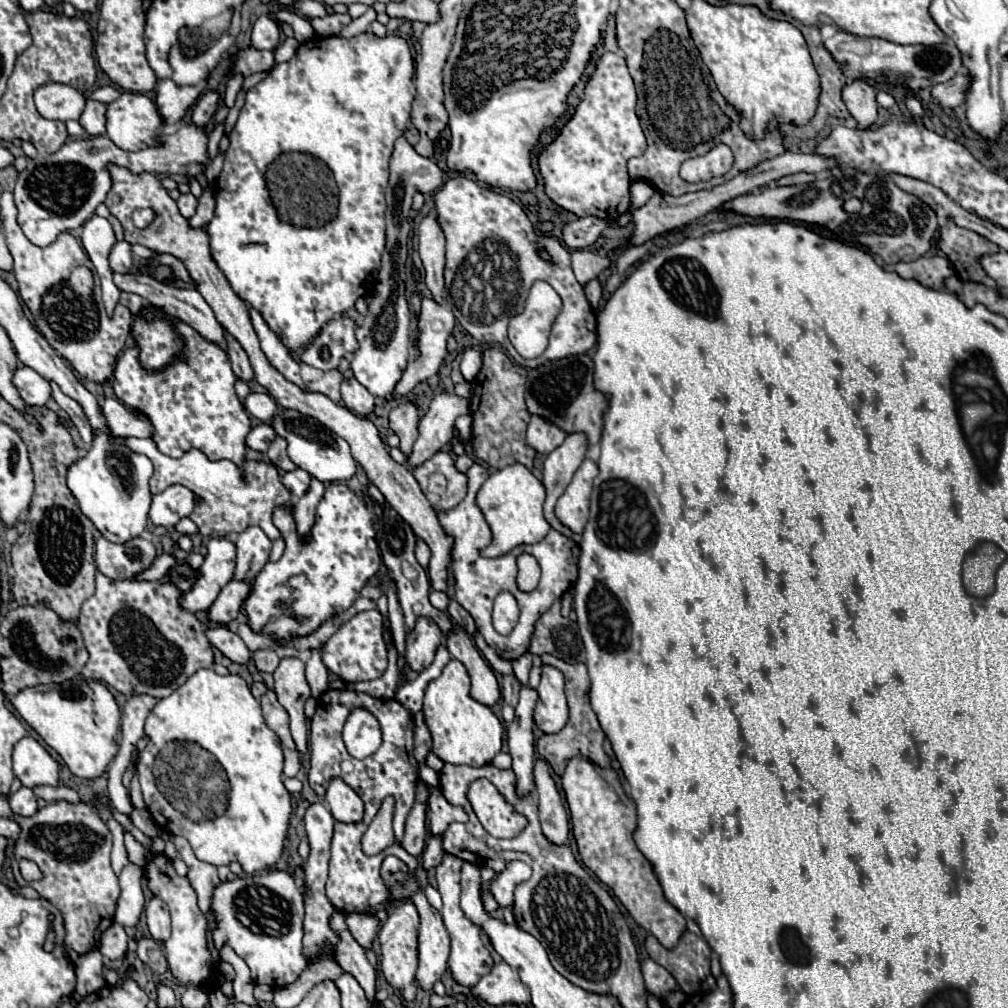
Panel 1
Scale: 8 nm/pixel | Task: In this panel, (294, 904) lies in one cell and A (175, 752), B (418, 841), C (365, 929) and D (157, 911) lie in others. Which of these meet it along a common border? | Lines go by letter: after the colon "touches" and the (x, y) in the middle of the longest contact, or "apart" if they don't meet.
A: touches (259, 872)
B: apart
C: apart
D: apart

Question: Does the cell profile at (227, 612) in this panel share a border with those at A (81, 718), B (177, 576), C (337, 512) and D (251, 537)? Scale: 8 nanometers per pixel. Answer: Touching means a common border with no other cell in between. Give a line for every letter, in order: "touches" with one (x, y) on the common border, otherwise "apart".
A: apart
B: apart
C: touches (247, 597)
D: touches (243, 579)

